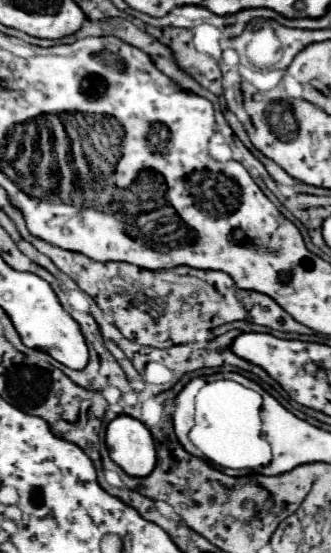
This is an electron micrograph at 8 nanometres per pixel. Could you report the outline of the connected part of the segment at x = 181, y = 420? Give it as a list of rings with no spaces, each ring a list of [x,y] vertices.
[[[195,378],[191,380],[175,398],[175,412],[173,412],[173,426],[175,426],[175,434],[181,442],[181,446],[193,454],[199,456],[199,450],[191,444],[191,440],[187,438],[191,426],[193,426],[193,414],[195,414],[195,396],[197,392],[205,386],[205,378]]]

